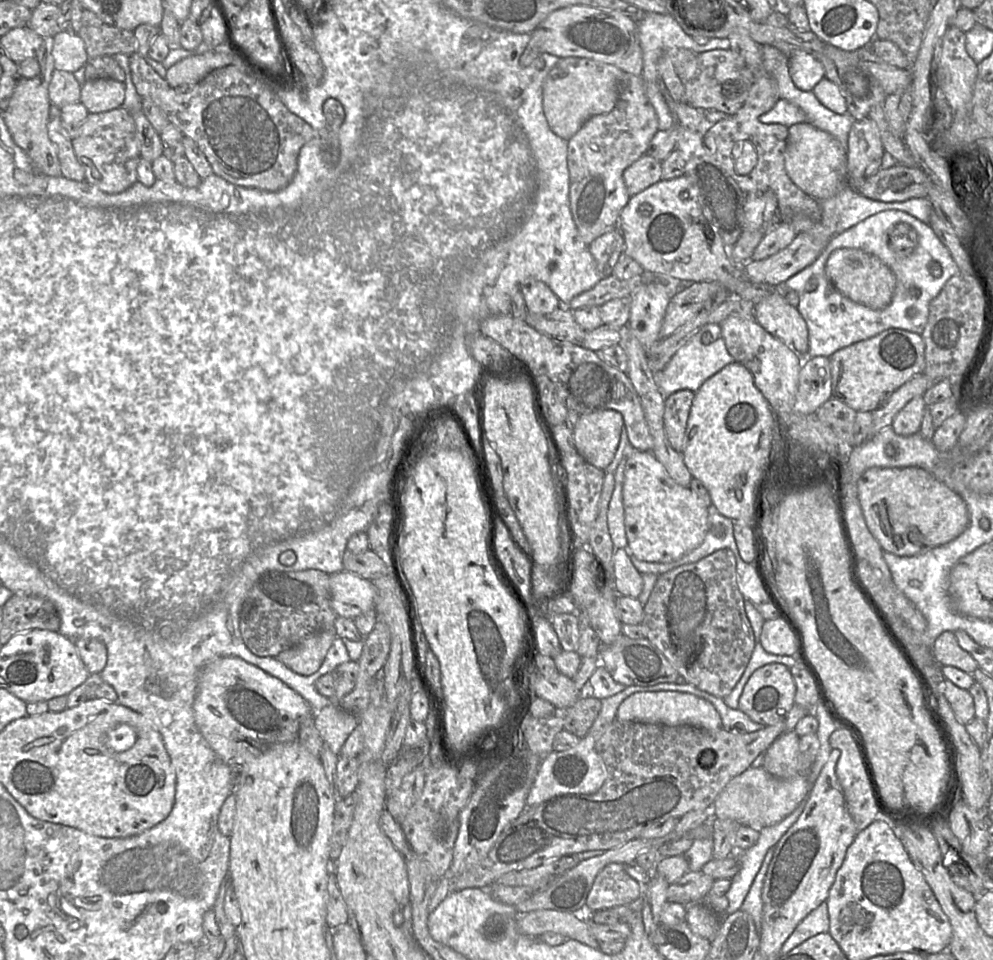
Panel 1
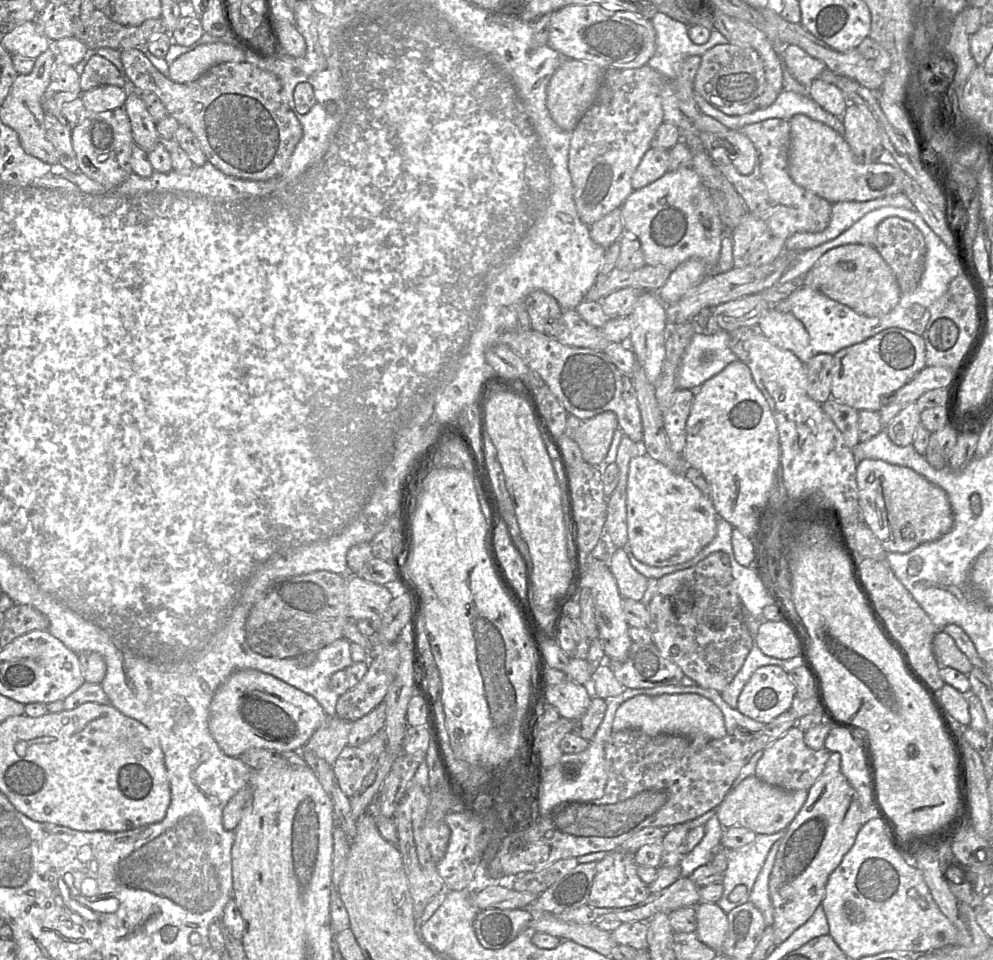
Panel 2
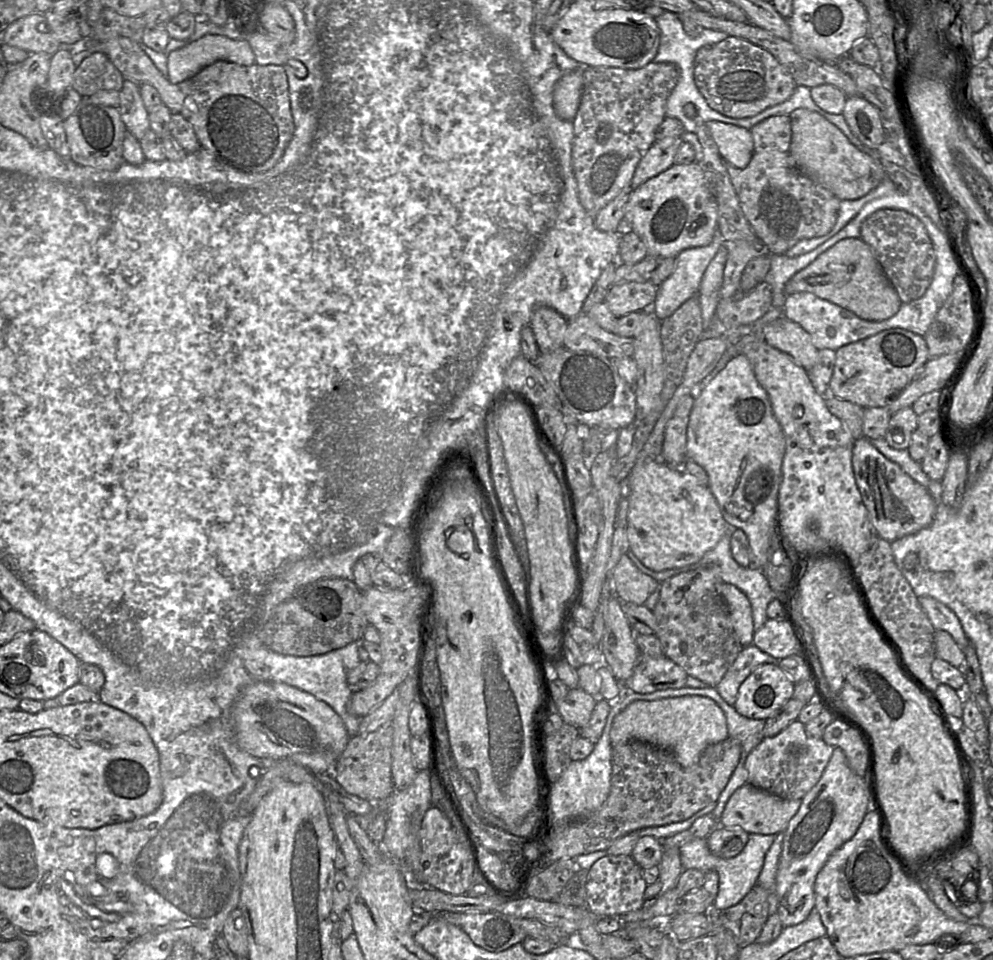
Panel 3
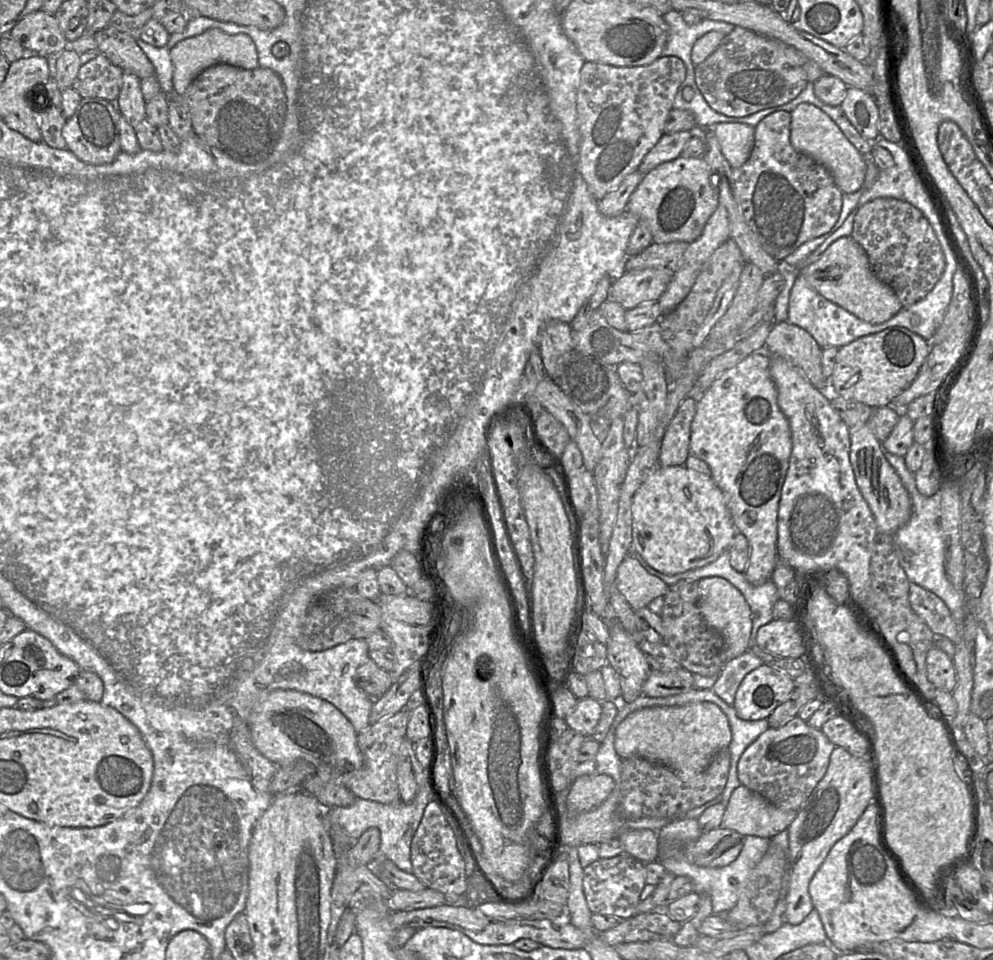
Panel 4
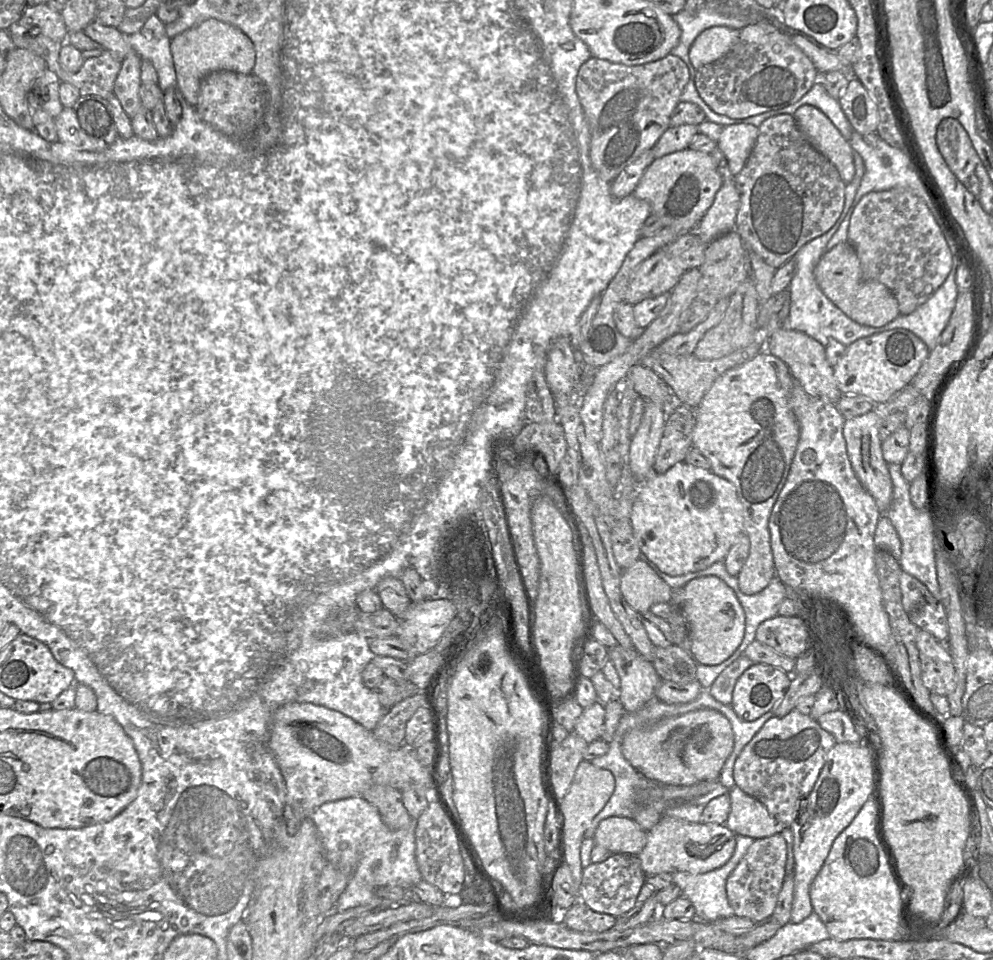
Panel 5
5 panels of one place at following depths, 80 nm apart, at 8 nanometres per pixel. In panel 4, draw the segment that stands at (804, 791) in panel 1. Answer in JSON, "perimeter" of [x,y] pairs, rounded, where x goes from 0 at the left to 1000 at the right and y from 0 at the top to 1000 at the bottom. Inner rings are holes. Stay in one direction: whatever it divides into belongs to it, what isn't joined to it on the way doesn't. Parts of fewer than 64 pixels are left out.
{"perimeter":[[[745,818],[736,827],[726,860],[748,871],[776,874],[793,864],[803,847],[787,844],[763,826]]]}

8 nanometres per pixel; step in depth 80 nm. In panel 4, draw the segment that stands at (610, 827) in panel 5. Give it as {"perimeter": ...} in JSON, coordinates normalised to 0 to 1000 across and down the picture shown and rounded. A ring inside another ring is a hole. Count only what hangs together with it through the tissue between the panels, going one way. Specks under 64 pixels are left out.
{"perimeter":[[[655,864],[629,866],[623,870],[628,888],[649,900],[661,897],[664,891],[663,868]]]}

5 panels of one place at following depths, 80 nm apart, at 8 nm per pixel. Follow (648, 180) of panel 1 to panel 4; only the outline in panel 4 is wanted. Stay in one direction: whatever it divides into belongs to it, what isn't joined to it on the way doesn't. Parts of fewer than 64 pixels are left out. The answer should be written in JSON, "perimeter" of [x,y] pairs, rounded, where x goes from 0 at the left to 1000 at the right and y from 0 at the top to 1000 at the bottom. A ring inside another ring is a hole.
{"perimeter":[[[695,136],[668,140],[661,151],[651,160],[642,177],[650,182],[663,172],[683,165],[696,143]]]}

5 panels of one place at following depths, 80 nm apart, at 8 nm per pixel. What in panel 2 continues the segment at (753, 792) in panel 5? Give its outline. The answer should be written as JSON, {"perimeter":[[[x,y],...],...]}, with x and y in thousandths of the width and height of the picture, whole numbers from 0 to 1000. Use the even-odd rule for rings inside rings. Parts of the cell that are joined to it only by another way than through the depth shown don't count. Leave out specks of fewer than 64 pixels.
{"perimeter":[[[800,755],[773,777],[761,797],[759,808],[792,824],[815,823],[827,808],[837,783],[831,778],[823,782],[816,780],[810,773],[810,765]]]}

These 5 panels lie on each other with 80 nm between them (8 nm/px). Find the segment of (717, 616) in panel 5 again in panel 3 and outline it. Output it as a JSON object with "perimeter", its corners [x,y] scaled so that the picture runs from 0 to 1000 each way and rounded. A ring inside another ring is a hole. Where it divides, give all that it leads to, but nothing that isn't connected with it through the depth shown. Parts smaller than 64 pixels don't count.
{"perimeter":[[[722,607],[722,617],[727,621],[733,636],[738,657],[748,674],[758,670],[759,650],[756,630],[751,620],[734,607]]]}

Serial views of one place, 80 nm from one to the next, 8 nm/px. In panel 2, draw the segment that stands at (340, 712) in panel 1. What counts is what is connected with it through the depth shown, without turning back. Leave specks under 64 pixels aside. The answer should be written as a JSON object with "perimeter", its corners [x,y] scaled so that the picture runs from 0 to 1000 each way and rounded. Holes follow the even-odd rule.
{"perimeter":[[[330,746],[328,752],[315,764],[306,776],[306,780],[314,782],[334,800],[340,786],[349,776],[354,753],[340,746]]]}

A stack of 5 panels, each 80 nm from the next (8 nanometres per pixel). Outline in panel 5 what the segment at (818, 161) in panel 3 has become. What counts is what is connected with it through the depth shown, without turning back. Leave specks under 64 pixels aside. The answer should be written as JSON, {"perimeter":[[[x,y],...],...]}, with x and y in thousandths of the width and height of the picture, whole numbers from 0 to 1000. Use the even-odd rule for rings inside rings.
{"perimeter":[[[814,108],[803,114],[799,121],[809,141],[839,170],[850,191],[857,190],[861,181],[859,155],[837,125]]]}

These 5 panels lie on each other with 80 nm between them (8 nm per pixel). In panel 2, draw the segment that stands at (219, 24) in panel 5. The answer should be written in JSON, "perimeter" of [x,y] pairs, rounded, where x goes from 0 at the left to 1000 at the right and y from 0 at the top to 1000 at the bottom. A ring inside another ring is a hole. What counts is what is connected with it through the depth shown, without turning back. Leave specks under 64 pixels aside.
{"perimeter":[[[204,46],[181,57],[170,69],[170,81],[180,88],[191,86],[220,67],[242,65],[248,65],[248,53],[239,46]]]}

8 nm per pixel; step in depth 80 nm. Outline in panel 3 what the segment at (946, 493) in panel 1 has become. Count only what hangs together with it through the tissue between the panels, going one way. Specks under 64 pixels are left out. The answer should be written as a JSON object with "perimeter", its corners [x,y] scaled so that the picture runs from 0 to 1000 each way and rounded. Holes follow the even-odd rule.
{"perimeter":[[[870,454],[860,458],[858,485],[877,549],[884,559],[898,566],[939,545],[943,524],[934,509],[919,500],[905,484],[890,476],[879,465],[877,458]]]}

